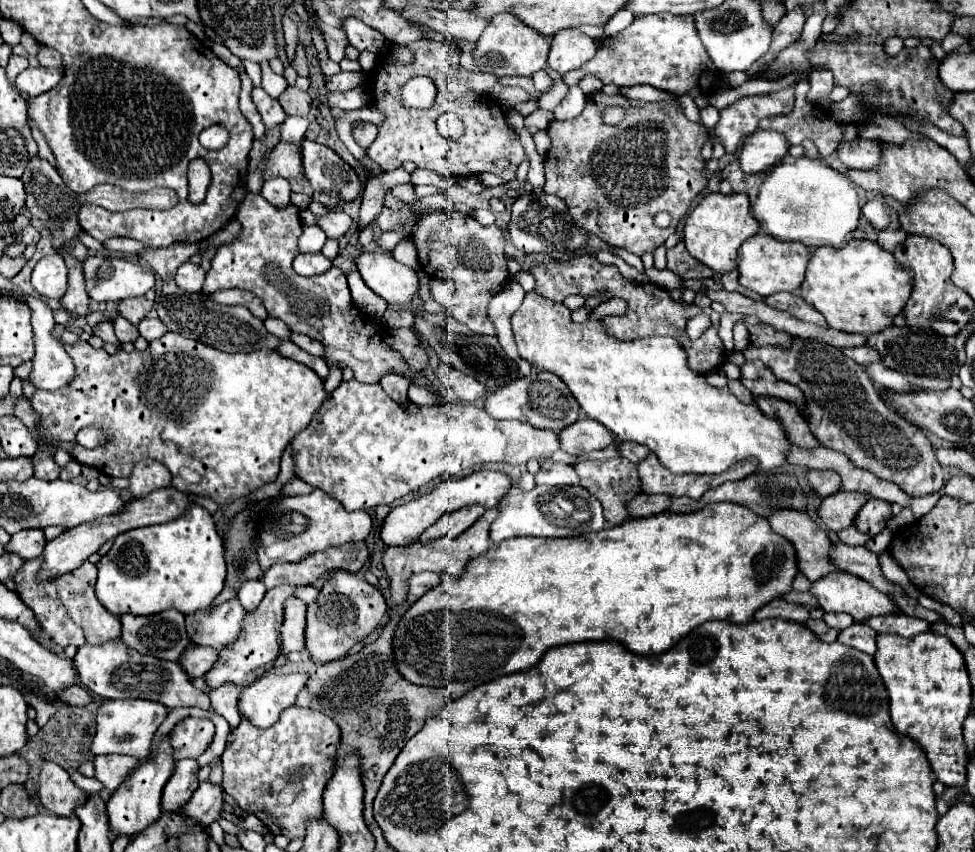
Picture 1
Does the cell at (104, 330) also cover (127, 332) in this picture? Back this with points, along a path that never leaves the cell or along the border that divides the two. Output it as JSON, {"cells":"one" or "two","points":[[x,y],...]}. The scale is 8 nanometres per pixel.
{"cells":"two","points":[[112,322],[116,337],[118,338],[120,345]]}

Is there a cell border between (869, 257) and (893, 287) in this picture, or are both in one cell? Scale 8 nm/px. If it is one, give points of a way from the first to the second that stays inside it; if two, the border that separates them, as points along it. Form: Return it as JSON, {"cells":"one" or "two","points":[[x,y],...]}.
{"cells":"one","points":[[880,270]]}

